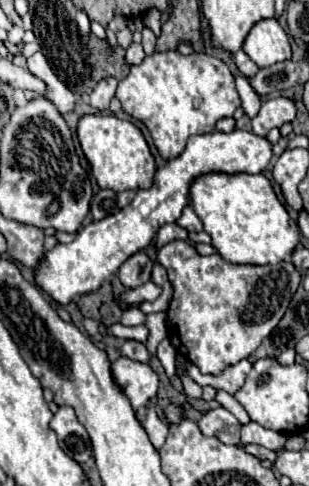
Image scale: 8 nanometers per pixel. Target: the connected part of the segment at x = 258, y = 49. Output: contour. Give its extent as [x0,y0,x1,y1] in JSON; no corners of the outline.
[243,18,291,68]

